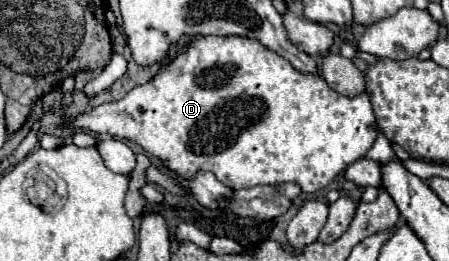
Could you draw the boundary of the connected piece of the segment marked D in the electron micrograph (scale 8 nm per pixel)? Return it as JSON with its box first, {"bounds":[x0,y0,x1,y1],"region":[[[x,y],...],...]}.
{"bounds":[71,36,379,194],"region":[[[197,36],[187,46],[185,52],[181,52],[179,56],[175,56],[149,82],[145,82],[141,86],[135,86],[119,102],[95,106],[89,112],[73,118],[71,120],[71,128],[87,128],[89,132],[95,132],[95,134],[107,132],[107,134],[111,134],[115,138],[121,138],[121,140],[133,140],[133,142],[137,142],[147,152],[149,158],[159,158],[159,162],[165,168],[171,168],[171,172],[175,172],[177,176],[195,176],[195,172],[207,170],[207,172],[213,172],[217,176],[217,180],[221,180],[231,190],[251,188],[251,186],[259,186],[259,184],[267,186],[267,184],[295,182],[307,194],[313,194],[313,192],[323,190],[325,186],[329,186],[339,172],[343,172],[355,160],[363,158],[367,154],[367,150],[373,146],[375,138],[379,136],[379,130],[375,126],[375,114],[373,114],[373,108],[371,108],[367,92],[361,94],[361,96],[355,96],[355,98],[341,96],[335,90],[331,90],[329,86],[325,86],[323,78],[297,72],[285,58],[281,58],[281,56],[273,54],[271,50],[263,48],[263,44],[259,44],[259,40],[251,40],[251,38],[243,38],[243,36]]]}

